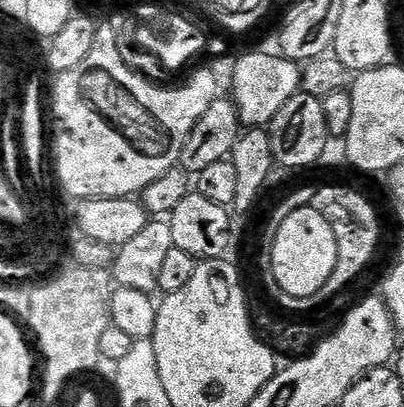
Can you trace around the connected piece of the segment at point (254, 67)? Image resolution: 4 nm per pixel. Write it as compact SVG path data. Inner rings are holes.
M253 51L237 63L233 71L233 95L242 124L261 129L272 124L284 107L291 102L303 87L303 67L280 53L268 55L265 51Z

